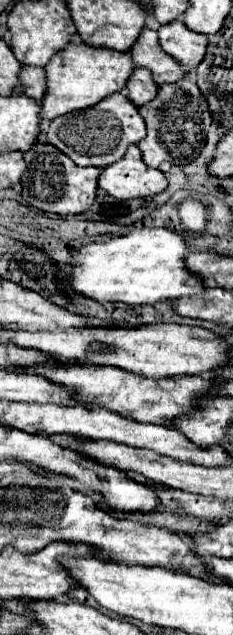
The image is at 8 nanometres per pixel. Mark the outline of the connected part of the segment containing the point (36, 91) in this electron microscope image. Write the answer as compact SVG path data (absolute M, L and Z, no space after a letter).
M23 67L19 71L19 83L23 85L23 93L31 99L41 99L45 91L45 75L41 67Z

